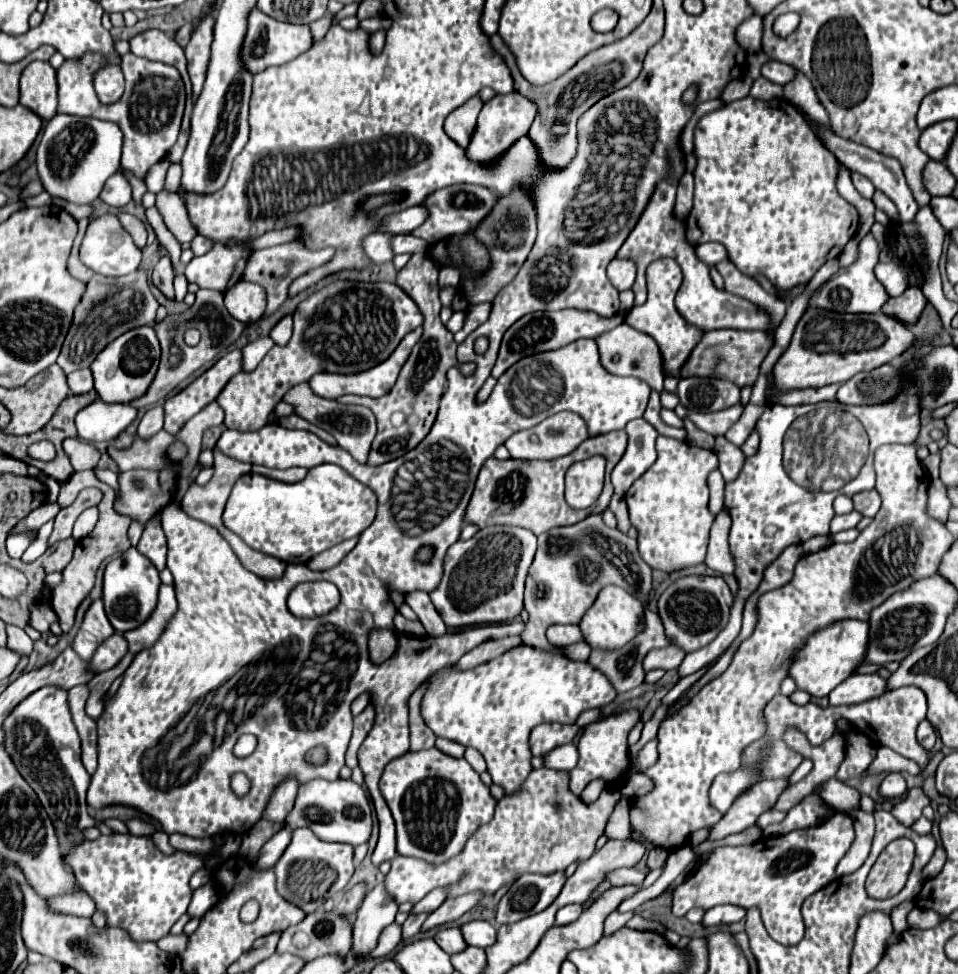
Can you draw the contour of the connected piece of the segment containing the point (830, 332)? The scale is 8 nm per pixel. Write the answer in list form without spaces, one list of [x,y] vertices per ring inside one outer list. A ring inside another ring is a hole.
[[[808,306],[804,316],[798,320],[790,346],[778,358],[772,368],[772,382],[778,392],[786,392],[792,388],[822,388],[830,384],[844,384],[858,372],[876,370],[894,358],[902,356],[914,344],[914,334],[890,320],[888,316],[878,314],[854,314],[846,320],[832,318],[830,314],[820,318],[820,308]],[[826,350],[826,352],[822,352]]]

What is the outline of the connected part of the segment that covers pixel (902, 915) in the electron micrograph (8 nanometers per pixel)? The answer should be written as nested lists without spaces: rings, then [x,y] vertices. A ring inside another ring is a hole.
[[[902,902],[902,904],[898,904],[894,910],[892,910],[892,924],[894,924],[894,930],[896,932],[904,932],[906,930],[906,916],[908,916],[908,912],[914,908],[914,904],[912,902]]]

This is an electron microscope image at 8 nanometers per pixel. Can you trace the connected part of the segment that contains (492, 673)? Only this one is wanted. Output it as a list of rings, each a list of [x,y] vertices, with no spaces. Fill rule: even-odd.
[[[516,646],[506,654],[486,664],[480,664],[472,670],[458,672],[456,664],[450,664],[434,672],[426,682],[428,688],[420,702],[420,714],[424,724],[440,738],[448,738],[462,746],[476,748],[488,764],[492,782],[504,786],[506,794],[516,792],[522,780],[526,780],[526,776],[532,772],[528,736],[534,726],[542,722],[572,724],[584,710],[602,708],[616,698],[616,692],[608,682],[608,678],[596,668],[592,668],[588,662],[572,662],[560,654],[538,652],[530,646]]]

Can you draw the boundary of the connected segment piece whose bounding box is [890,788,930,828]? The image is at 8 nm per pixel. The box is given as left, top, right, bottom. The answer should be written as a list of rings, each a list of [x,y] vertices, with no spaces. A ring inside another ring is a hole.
[[[912,788],[908,790],[908,798],[900,800],[894,804],[894,808],[890,810],[890,814],[900,822],[904,824],[906,828],[910,828],[920,816],[922,816],[922,808],[928,806],[930,800],[928,796],[922,792],[922,788]]]

